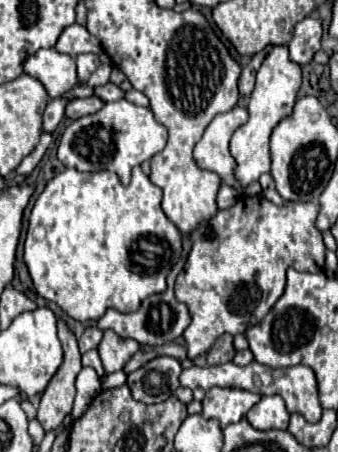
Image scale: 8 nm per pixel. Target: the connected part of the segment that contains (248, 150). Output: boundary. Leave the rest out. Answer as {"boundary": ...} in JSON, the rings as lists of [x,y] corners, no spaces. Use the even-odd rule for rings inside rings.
{"boundary":[[[273,46],[271,52],[265,56],[261,68],[257,70],[257,84],[249,100],[249,120],[245,126],[237,128],[231,138],[231,156],[237,162],[237,190],[243,192],[247,184],[255,182],[263,172],[269,172],[271,168],[271,152],[269,152],[269,136],[273,134],[273,128],[293,112],[293,104],[297,100],[297,92],[301,88],[301,66],[289,60],[287,46]]]}

